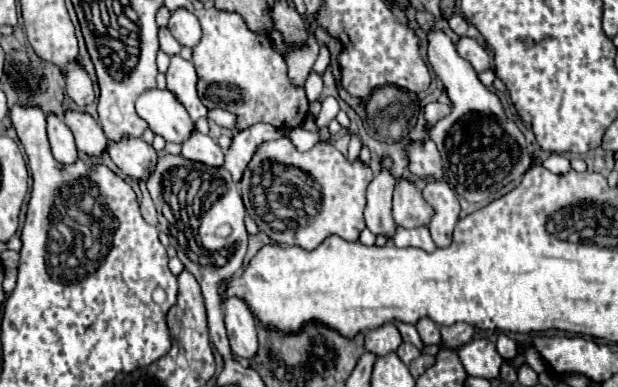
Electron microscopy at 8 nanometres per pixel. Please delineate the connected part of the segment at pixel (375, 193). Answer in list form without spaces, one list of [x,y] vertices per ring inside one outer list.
[[[388,154],[380,158],[380,166],[380,172],[368,186],[368,204],[364,210],[364,218],[372,234],[392,236],[396,230],[396,224],[392,220],[392,192],[396,176],[392,174],[392,160]]]

